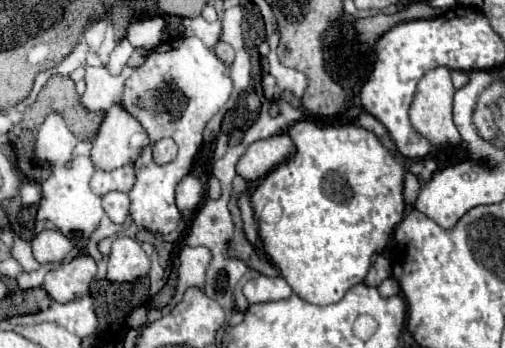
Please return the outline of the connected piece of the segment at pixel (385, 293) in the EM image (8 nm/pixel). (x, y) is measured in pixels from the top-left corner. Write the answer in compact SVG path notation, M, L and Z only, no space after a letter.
M388 277L388 279L384 279L384 283L378 287L378 291L380 291L382 297L392 297L392 295L398 295L398 293L400 293L400 285L396 283L394 277Z

